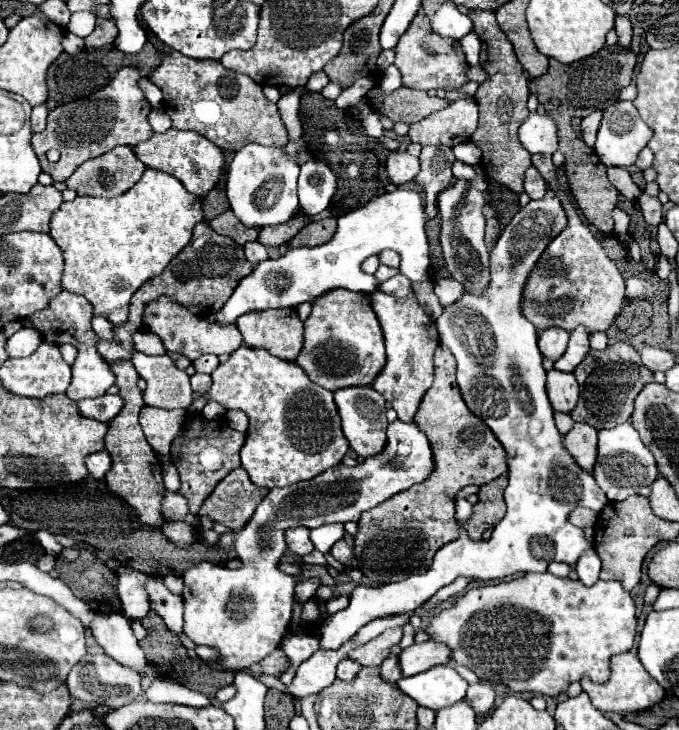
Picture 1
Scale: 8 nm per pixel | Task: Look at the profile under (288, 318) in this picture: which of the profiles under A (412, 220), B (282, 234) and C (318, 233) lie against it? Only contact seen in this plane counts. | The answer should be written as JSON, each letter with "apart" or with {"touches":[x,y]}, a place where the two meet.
{"A":{"touches":[264,310]},"B":"apart","C":"apart"}

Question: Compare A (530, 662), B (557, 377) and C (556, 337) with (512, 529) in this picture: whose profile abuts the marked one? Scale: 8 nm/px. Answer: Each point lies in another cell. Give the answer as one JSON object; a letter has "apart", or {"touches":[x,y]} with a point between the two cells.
{"A":{"touches":[536,572]},"B":{"touches":[547,393]},"C":{"touches":[538,346]}}

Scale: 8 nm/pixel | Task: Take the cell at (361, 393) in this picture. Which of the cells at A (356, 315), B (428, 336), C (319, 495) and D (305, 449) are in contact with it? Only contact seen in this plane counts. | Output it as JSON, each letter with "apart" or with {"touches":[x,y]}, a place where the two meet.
{"A":{"touches":[352,386]},"B":{"touches":[381,394]},"C":{"touches":[385,443]},"D":{"touches":[341,420]}}

